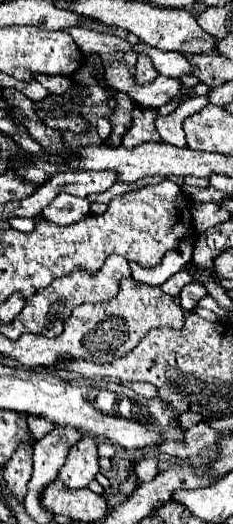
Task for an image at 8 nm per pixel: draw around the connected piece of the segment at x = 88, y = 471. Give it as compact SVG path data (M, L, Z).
M84 436L78 444L70 448L68 460L58 472L58 480L68 488L84 488L94 480L98 470L100 466L96 454L96 440Z

